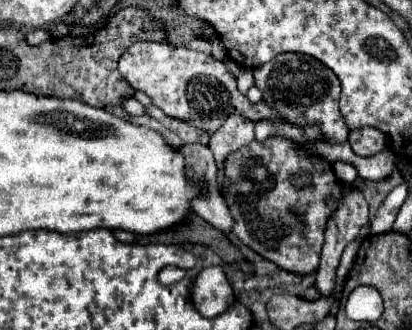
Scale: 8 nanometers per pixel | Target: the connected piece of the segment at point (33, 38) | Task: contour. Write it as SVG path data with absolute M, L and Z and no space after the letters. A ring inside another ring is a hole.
M32 30L30 34L26 34L26 42L30 46L38 46L42 42L48 42L52 38L52 32L46 32L46 30Z

